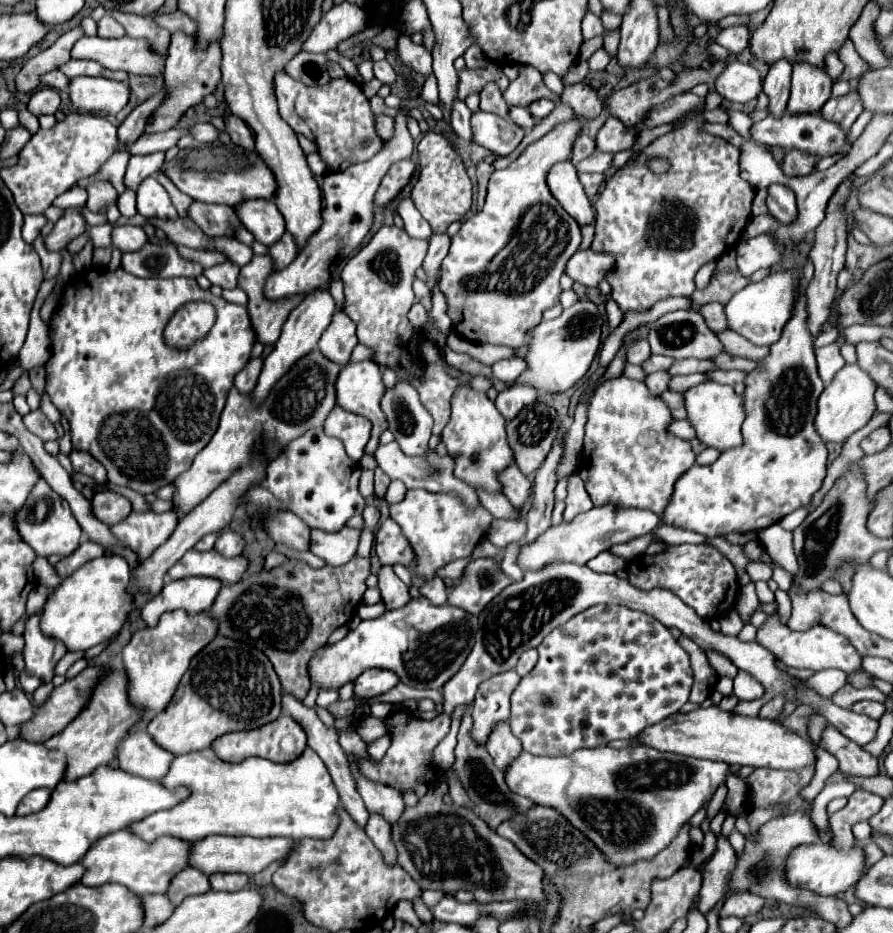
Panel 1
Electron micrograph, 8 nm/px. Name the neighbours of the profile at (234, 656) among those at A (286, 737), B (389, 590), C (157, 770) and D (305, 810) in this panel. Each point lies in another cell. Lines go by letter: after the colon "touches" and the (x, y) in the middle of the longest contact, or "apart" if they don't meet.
A: touches (245, 729)
B: apart
C: touches (158, 743)
D: touches (192, 751)

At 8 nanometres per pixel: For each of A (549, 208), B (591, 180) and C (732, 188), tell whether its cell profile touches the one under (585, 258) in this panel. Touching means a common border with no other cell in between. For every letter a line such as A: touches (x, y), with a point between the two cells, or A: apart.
A: touches (569, 259)
B: apart
C: touches (613, 257)

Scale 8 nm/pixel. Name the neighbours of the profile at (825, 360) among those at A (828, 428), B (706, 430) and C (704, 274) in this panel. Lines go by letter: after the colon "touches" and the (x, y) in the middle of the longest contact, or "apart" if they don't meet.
A: touches (835, 374)
B: apart
C: apart

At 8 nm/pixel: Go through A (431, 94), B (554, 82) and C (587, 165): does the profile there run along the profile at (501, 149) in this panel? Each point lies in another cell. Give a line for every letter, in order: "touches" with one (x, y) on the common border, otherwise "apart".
A: apart
B: apart
C: apart

